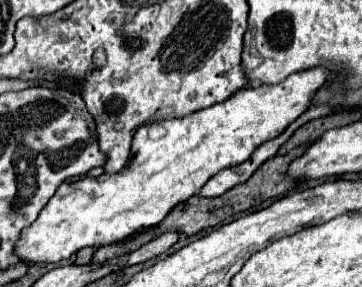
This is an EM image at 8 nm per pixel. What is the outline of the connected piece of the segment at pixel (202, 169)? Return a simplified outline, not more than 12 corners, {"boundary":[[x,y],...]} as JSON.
{"boundary":[[326,70],[138,128],[130,162],[60,190],[30,264],[122,242],[242,164]]}

